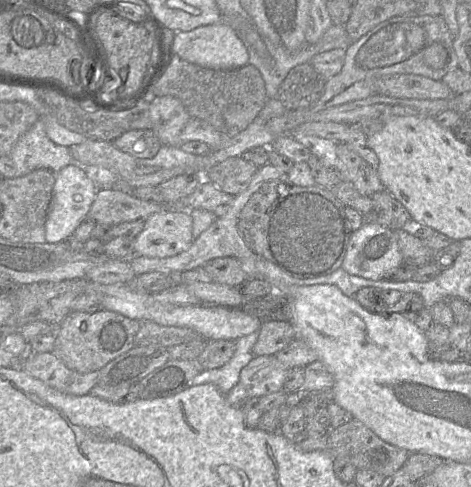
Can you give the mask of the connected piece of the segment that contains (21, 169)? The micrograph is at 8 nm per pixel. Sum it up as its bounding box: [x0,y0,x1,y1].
[9,119,74,177]

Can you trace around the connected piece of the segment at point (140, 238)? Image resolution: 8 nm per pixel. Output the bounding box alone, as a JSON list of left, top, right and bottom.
[134,209,193,258]

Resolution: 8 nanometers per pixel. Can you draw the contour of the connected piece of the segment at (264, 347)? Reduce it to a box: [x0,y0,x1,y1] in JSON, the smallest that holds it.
[253,321,295,356]

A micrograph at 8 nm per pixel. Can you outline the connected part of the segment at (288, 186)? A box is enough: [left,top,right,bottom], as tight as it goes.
[237,177,353,279]

